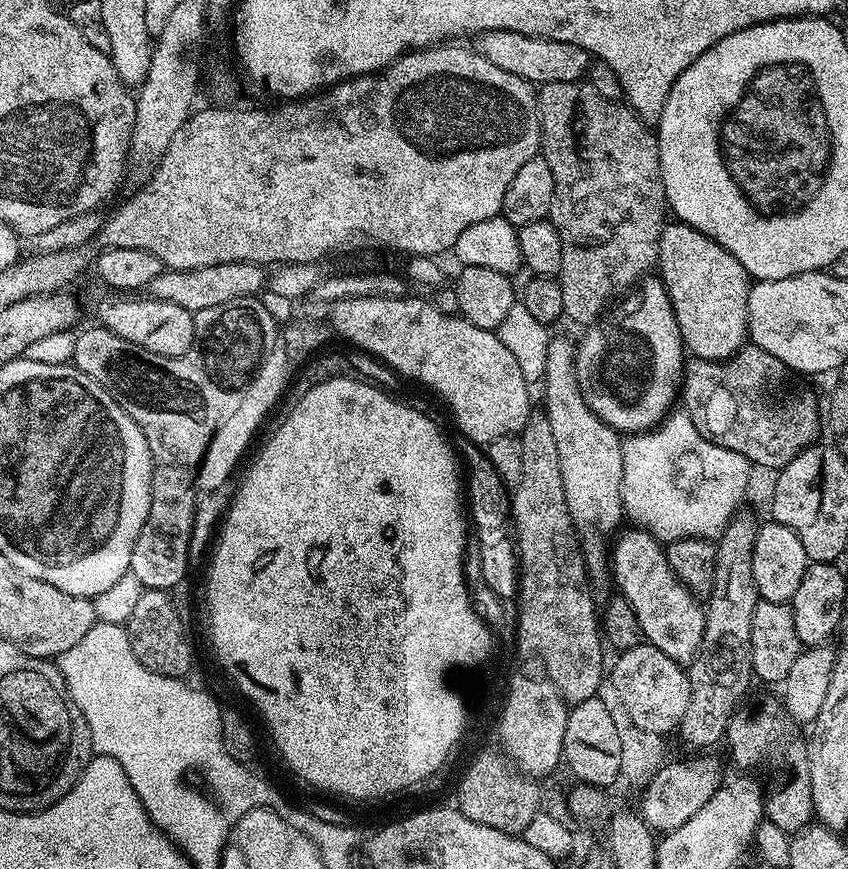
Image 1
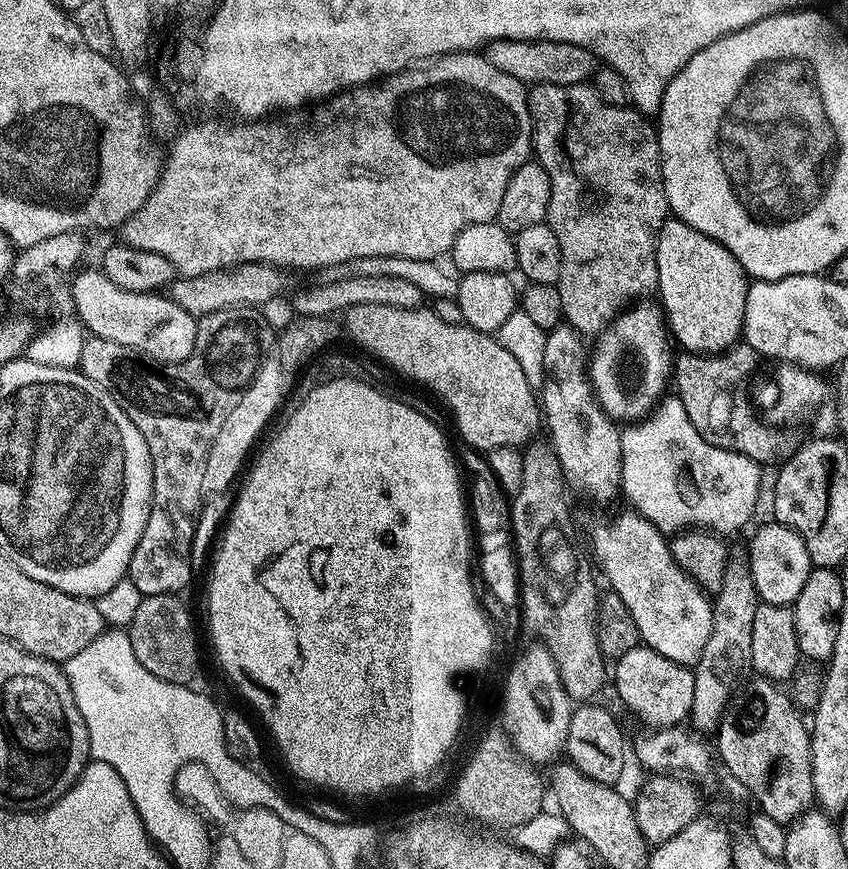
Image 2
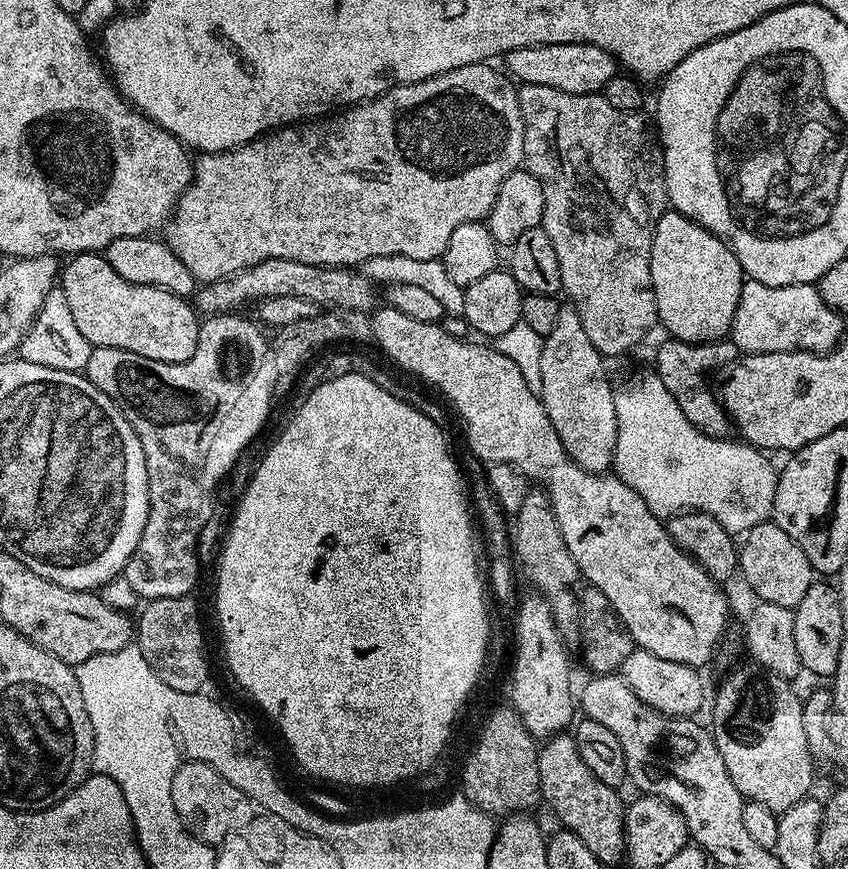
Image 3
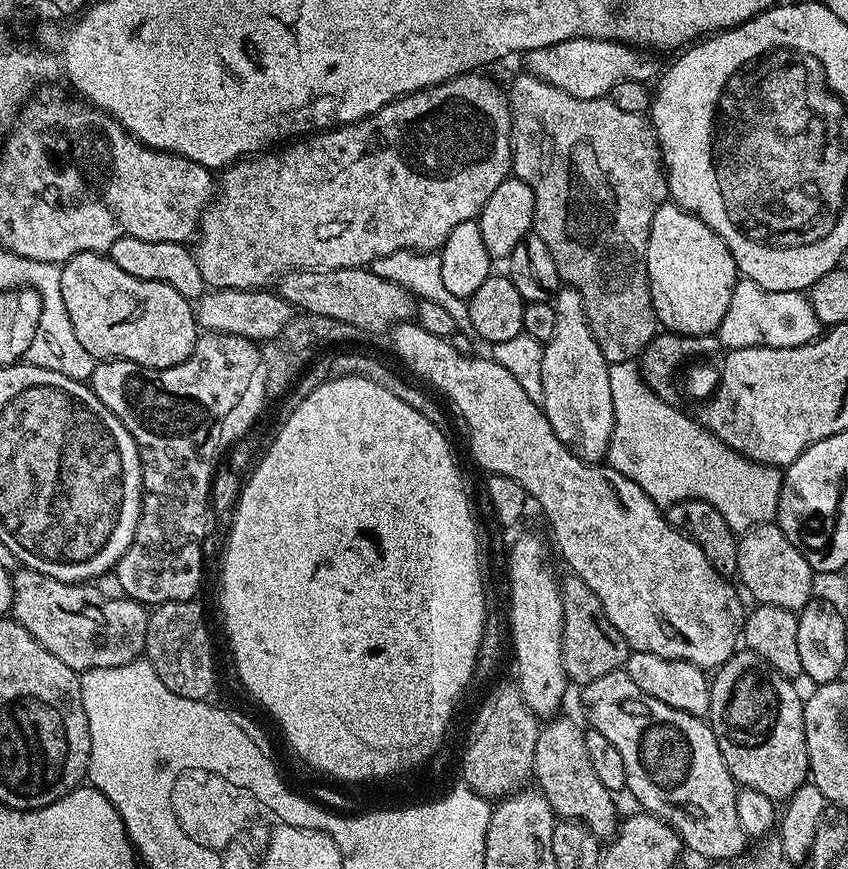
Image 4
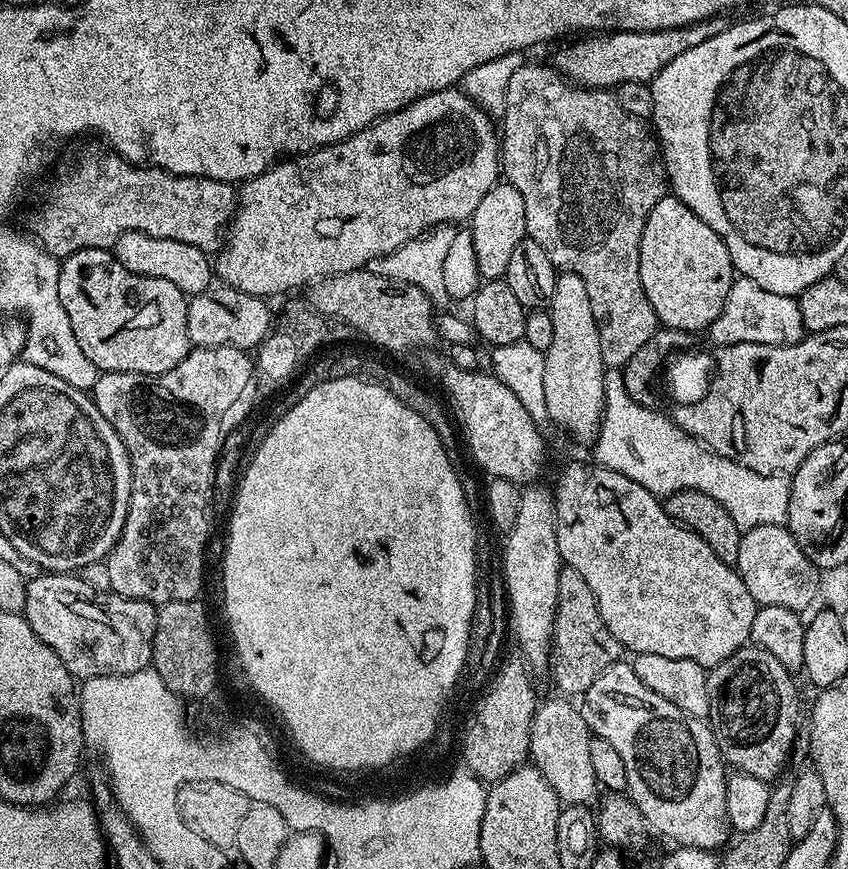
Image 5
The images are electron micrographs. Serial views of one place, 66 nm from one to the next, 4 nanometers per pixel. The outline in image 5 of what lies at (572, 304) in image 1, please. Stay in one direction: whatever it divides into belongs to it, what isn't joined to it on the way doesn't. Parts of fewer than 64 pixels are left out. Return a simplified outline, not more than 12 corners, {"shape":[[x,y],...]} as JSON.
{"shape":[[525,62],[502,176],[582,278],[605,369],[658,327],[642,290],[657,137],[615,91]]}

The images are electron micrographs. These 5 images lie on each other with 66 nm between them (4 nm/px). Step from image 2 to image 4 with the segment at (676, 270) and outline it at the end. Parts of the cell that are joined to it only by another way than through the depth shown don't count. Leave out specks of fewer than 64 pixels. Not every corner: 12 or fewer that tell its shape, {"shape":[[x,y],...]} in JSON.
{"shape":[[679,204],[650,222],[657,321],[719,333],[738,273],[726,242]]}

